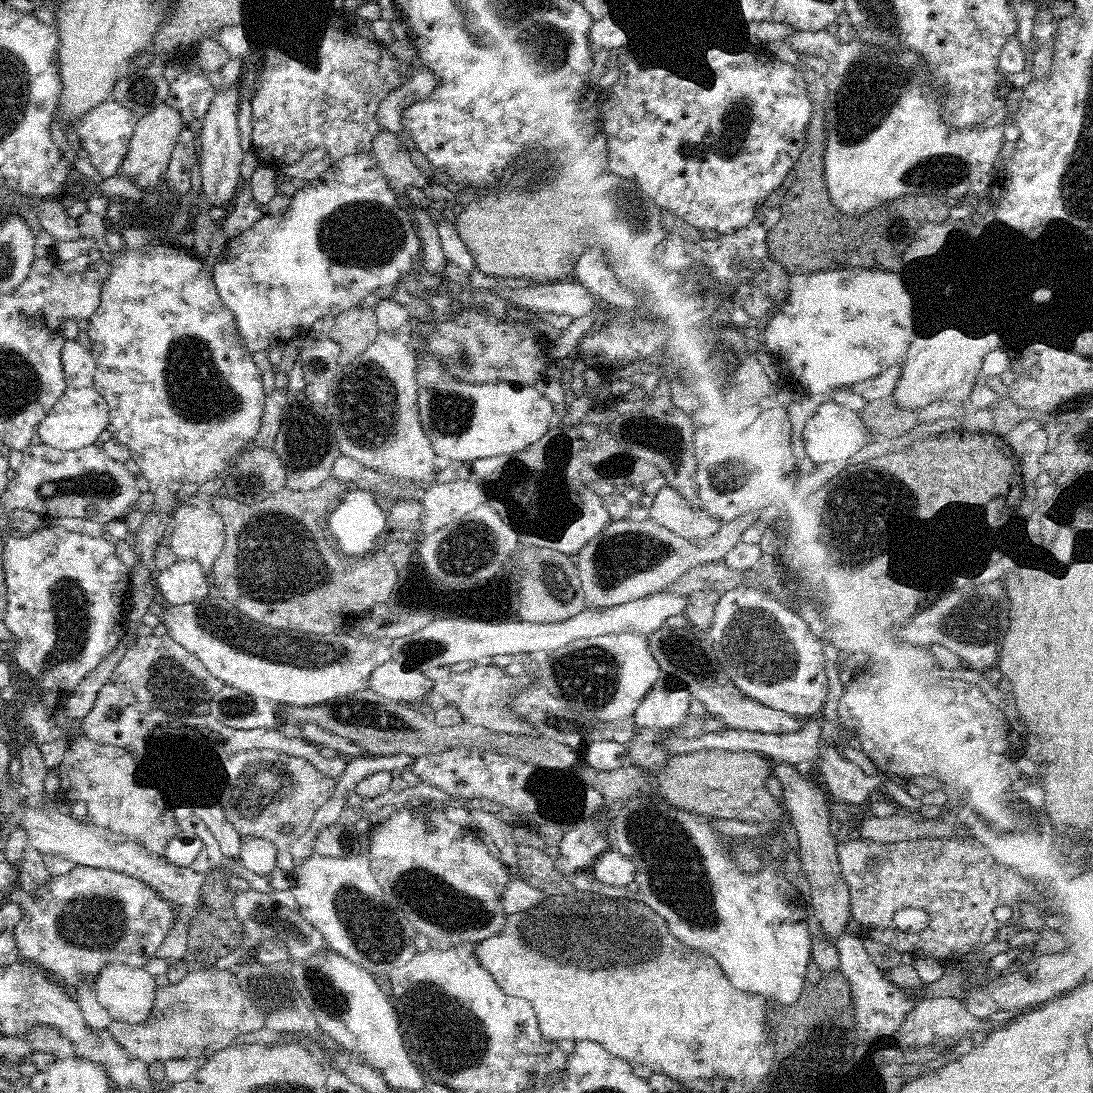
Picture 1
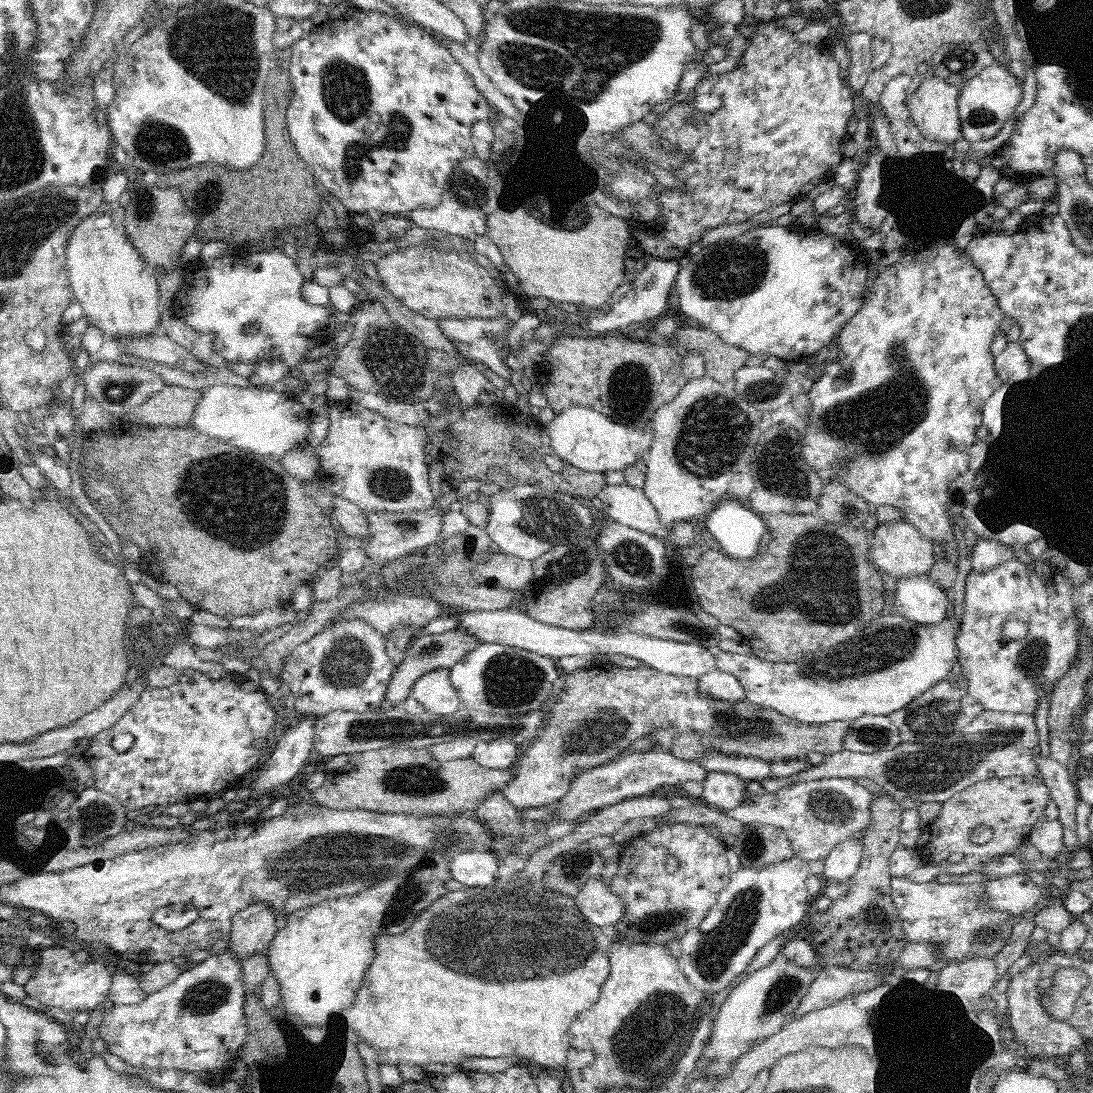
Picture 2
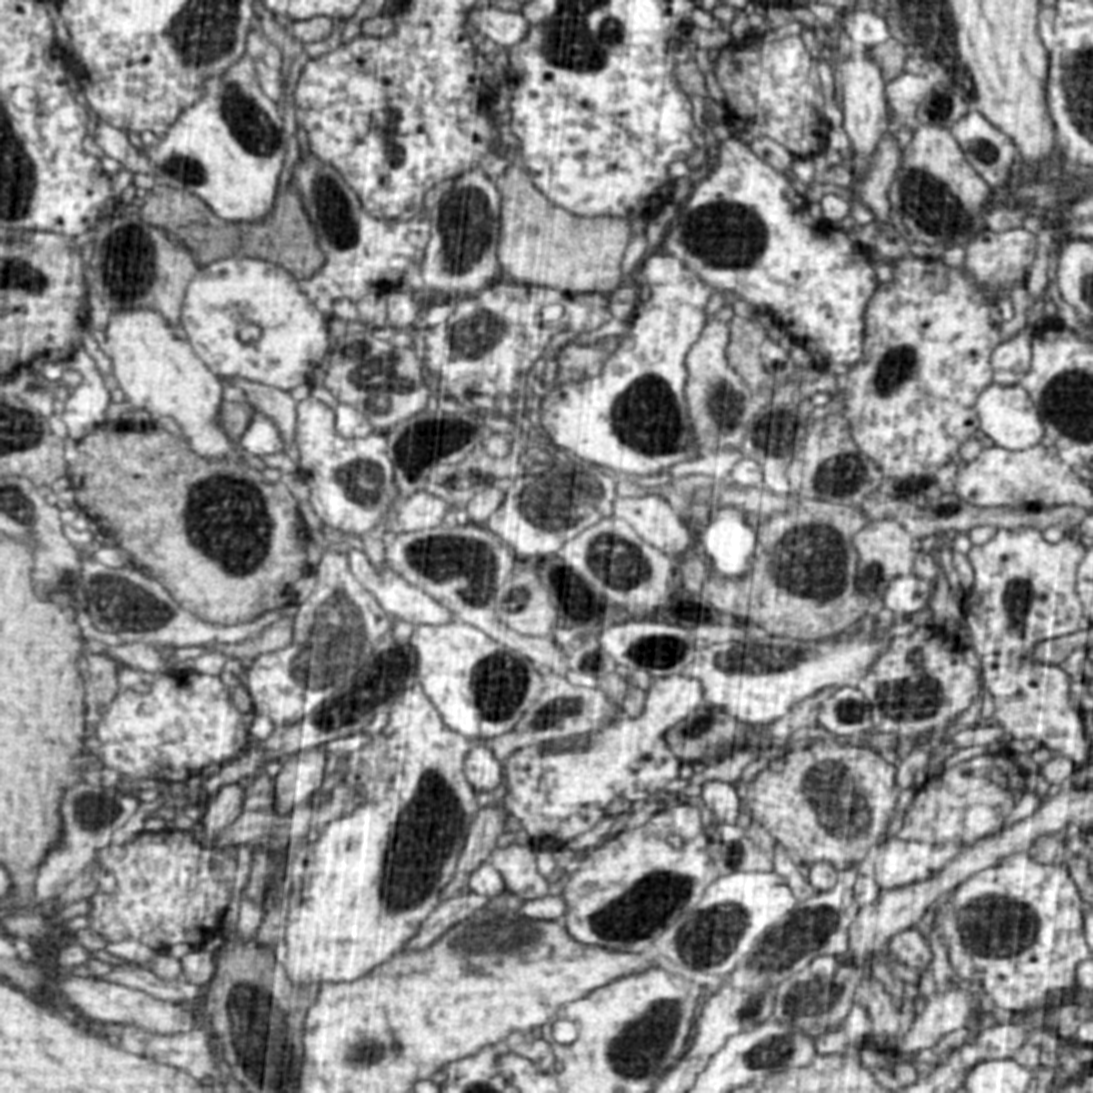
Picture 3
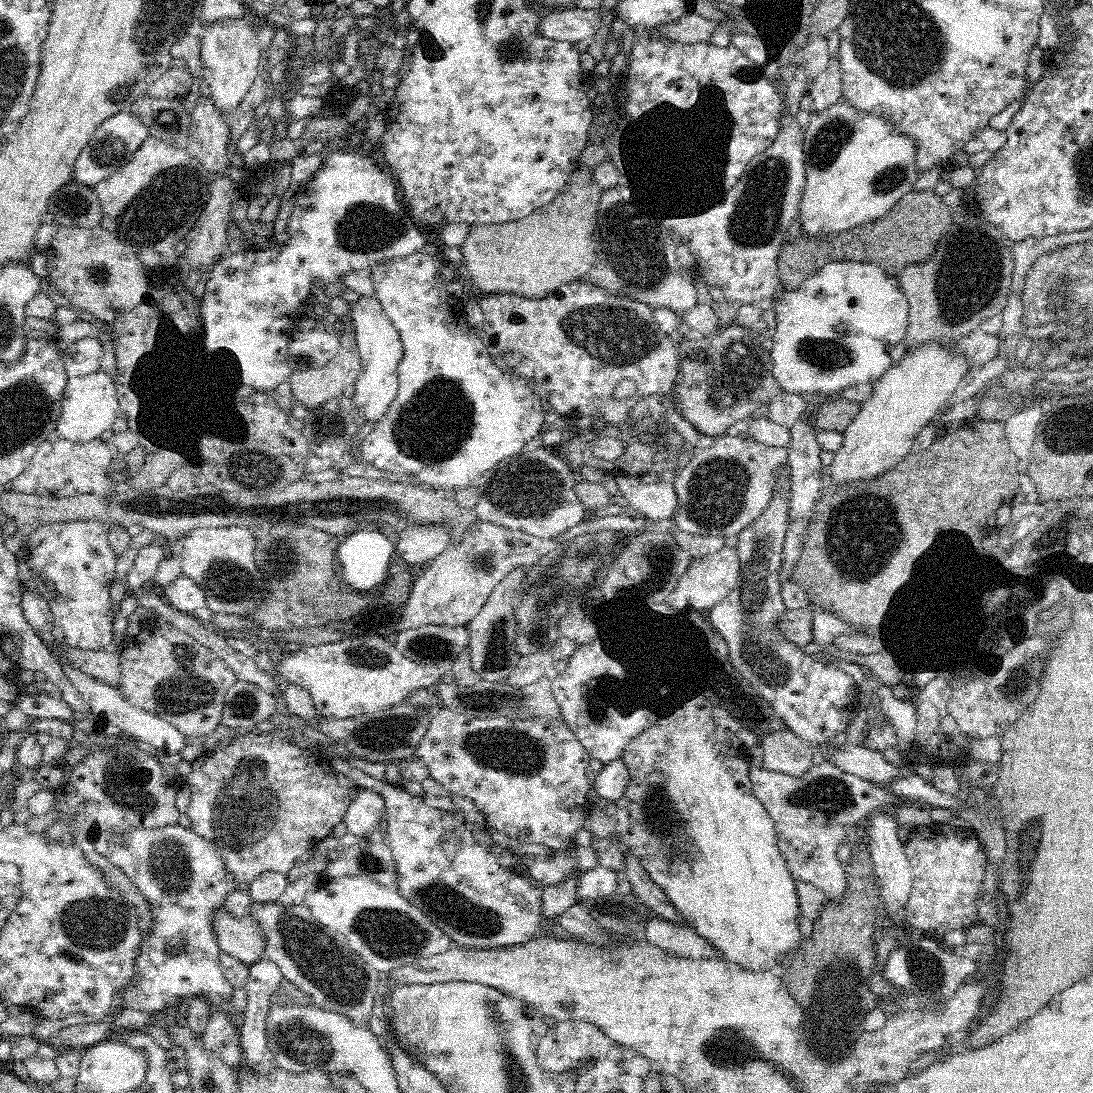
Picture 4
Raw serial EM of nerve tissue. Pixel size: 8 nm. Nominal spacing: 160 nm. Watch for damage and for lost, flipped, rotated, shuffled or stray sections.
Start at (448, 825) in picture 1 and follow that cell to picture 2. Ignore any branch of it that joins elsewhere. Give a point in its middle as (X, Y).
(656, 906)

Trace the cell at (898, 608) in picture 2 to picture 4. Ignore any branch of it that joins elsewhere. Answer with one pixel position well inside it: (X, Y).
(183, 595)

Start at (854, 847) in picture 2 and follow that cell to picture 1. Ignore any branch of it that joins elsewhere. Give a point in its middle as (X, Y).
(259, 856)

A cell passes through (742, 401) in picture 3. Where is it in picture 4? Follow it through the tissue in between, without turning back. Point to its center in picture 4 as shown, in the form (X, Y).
(376, 340)

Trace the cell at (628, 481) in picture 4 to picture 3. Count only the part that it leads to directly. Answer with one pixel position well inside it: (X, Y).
(423, 511)

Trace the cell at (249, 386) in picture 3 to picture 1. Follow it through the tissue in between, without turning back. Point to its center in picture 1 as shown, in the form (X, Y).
(880, 387)

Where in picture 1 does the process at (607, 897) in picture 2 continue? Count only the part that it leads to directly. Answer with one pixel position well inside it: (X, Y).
(518, 895)

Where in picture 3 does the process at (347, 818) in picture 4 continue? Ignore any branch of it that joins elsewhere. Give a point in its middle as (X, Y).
(723, 799)

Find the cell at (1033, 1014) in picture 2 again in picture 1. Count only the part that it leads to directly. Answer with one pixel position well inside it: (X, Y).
(43, 1039)

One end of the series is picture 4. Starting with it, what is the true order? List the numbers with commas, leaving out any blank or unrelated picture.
4, 3, 1, 2

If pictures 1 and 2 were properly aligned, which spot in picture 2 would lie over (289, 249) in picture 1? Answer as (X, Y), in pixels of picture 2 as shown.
(800, 266)

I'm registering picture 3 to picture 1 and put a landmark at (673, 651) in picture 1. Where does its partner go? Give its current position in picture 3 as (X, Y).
(415, 658)

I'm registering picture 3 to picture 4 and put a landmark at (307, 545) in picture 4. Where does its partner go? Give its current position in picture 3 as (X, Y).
(785, 545)

